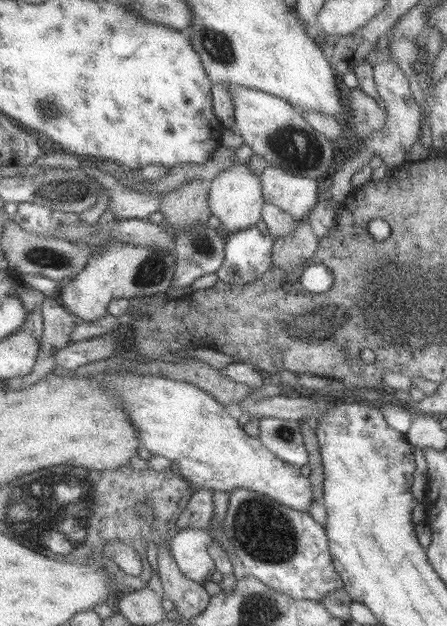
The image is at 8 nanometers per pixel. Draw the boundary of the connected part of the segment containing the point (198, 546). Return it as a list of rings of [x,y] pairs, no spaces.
[[[184,528],[178,531],[169,543],[179,568],[193,582],[207,582],[218,568],[211,556],[210,546],[215,542],[205,528]]]

